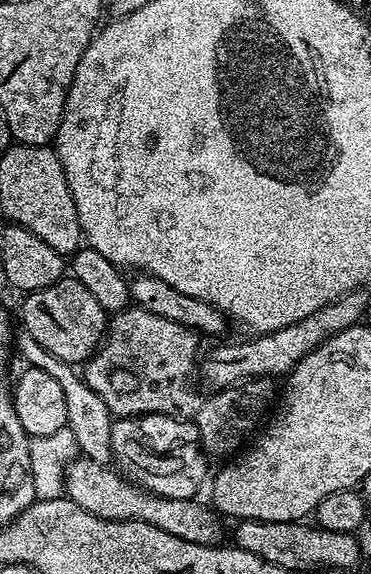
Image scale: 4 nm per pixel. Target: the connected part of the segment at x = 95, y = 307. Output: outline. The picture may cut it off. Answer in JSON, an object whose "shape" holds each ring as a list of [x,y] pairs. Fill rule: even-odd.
{"shape":[[[63,277],[55,285],[47,285],[47,289],[28,292],[22,299],[25,300],[21,303],[20,326],[31,333],[47,353],[65,363],[84,364],[102,342],[107,312],[84,285],[79,285],[77,279]]]}

